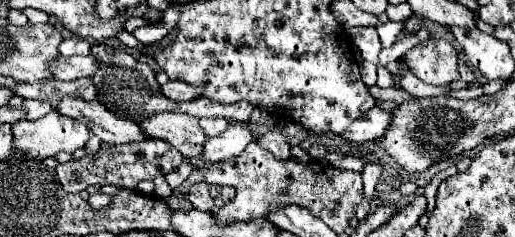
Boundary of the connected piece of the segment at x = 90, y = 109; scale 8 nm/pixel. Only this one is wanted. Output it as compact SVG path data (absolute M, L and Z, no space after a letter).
M63 100L59 104L59 112L85 120L85 124L89 124L89 128L93 128L95 136L99 136L101 142L105 142L105 144L129 144L129 142L151 140L151 136L147 136L139 124L135 124L127 118L115 116L101 102Z

